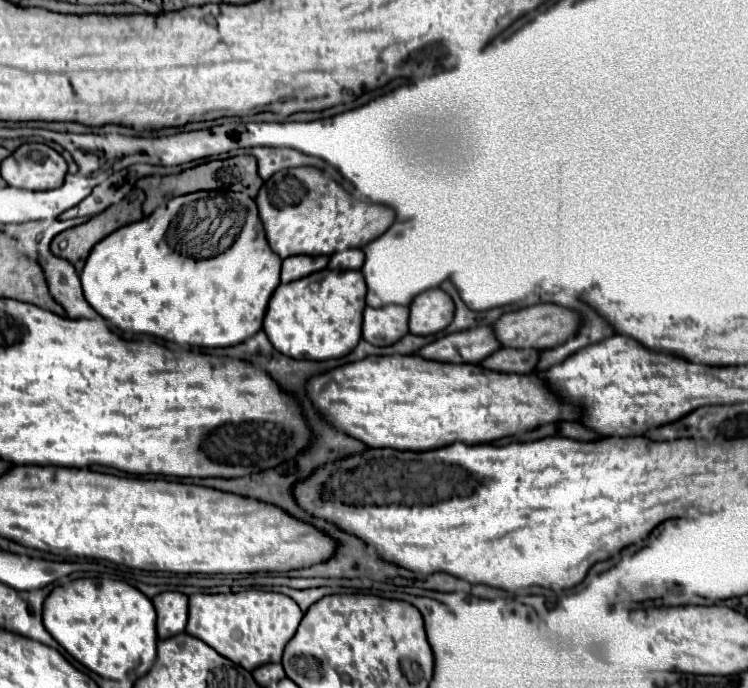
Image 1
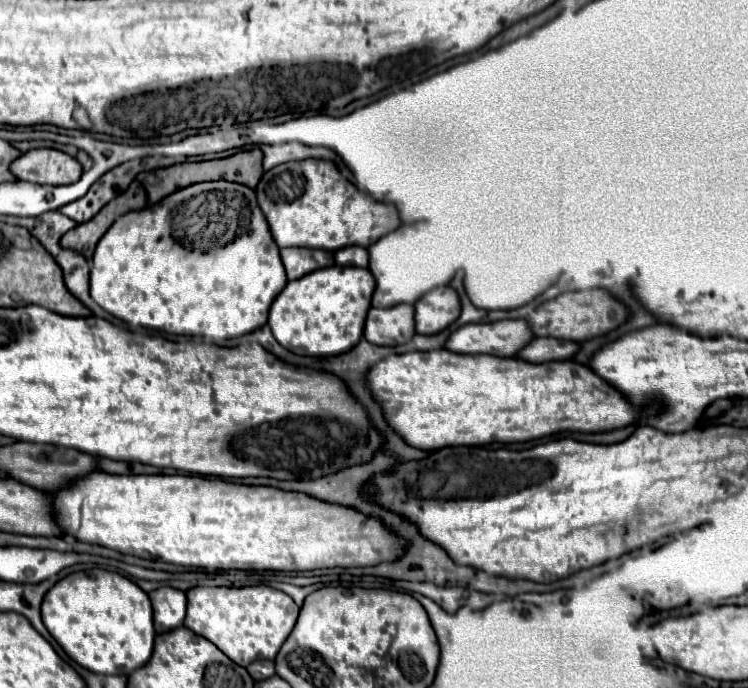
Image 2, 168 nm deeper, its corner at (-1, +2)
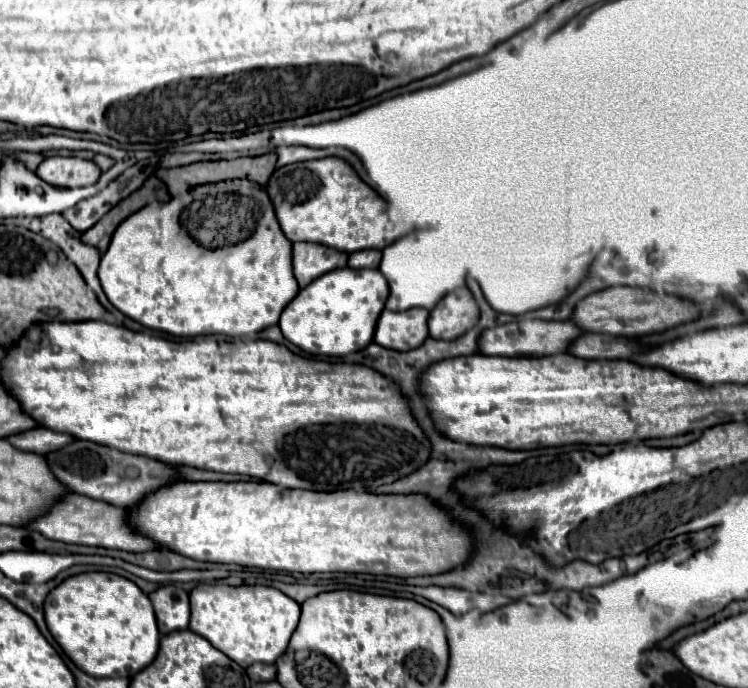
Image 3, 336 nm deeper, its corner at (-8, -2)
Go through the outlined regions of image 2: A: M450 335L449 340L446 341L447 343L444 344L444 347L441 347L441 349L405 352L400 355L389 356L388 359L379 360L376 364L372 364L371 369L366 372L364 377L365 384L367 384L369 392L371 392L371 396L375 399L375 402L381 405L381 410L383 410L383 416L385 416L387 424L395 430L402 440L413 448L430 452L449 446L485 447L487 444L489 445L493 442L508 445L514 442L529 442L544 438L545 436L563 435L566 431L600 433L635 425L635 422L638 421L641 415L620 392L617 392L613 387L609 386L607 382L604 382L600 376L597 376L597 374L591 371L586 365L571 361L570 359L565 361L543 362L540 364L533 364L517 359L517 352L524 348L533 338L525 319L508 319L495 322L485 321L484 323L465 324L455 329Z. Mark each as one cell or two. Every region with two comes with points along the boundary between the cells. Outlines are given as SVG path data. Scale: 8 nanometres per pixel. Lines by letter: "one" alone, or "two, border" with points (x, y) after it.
A: two, border (443, 348), (456, 353), (488, 353), (498, 356), (515, 357)

